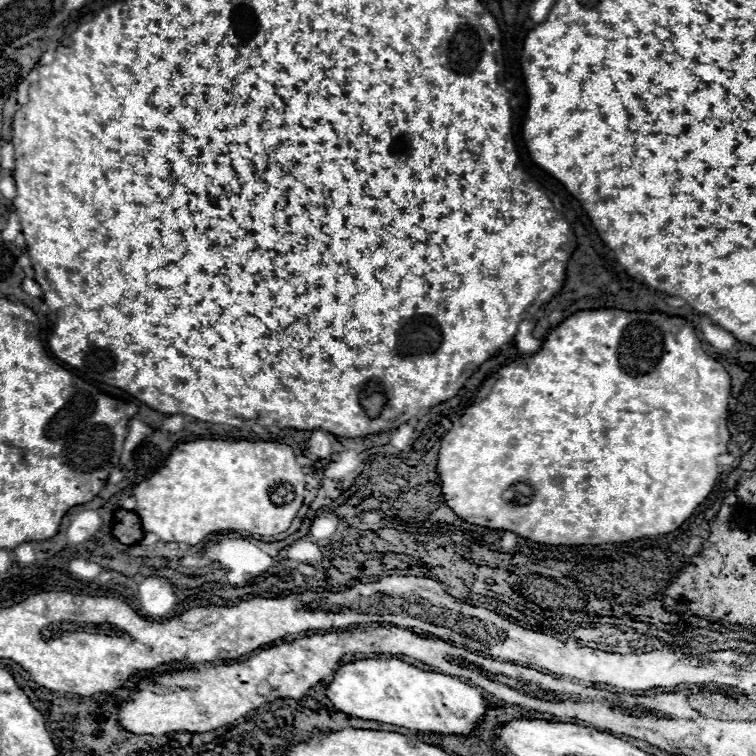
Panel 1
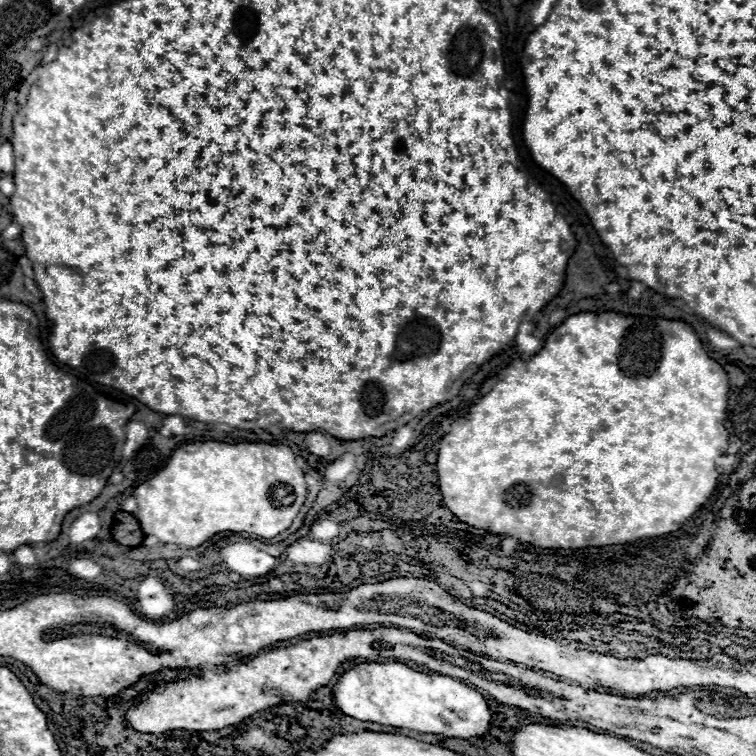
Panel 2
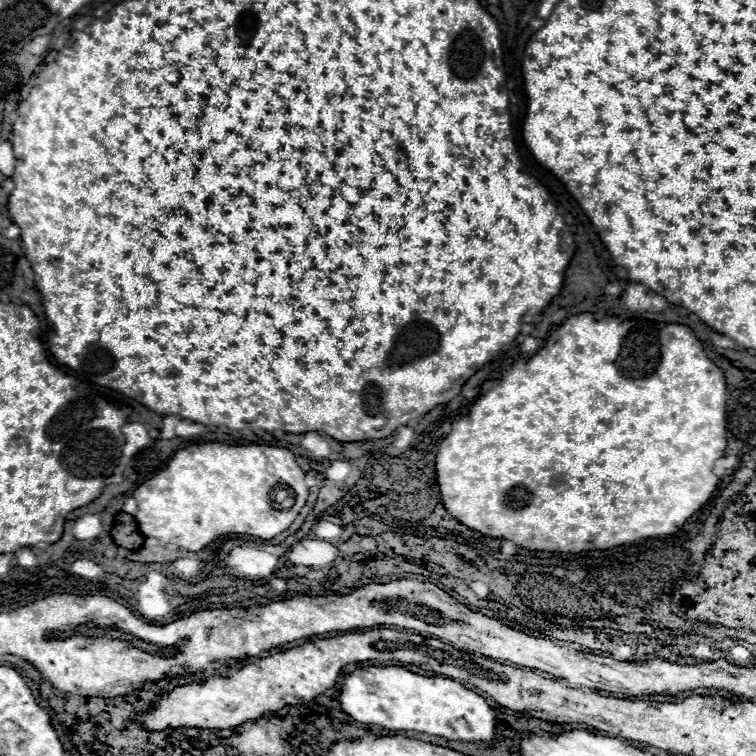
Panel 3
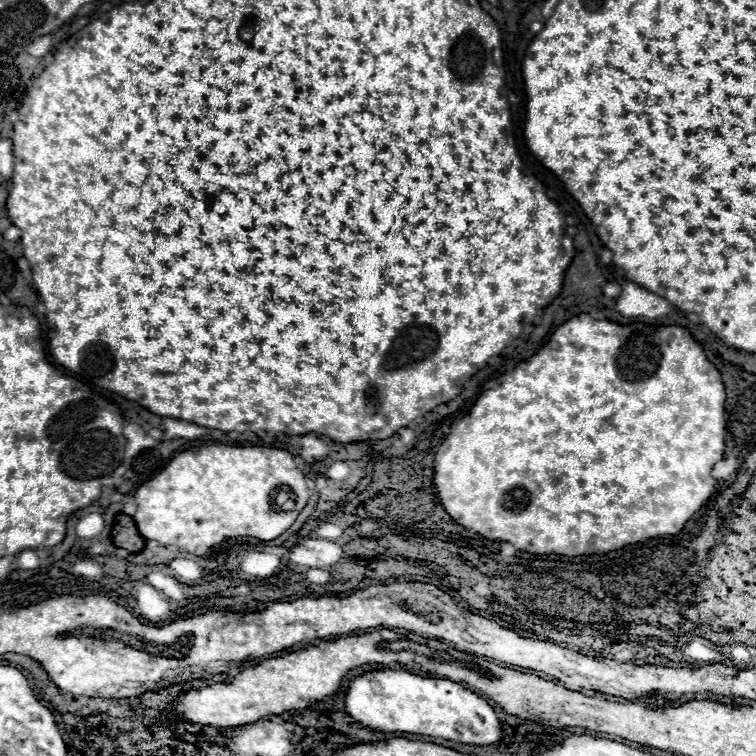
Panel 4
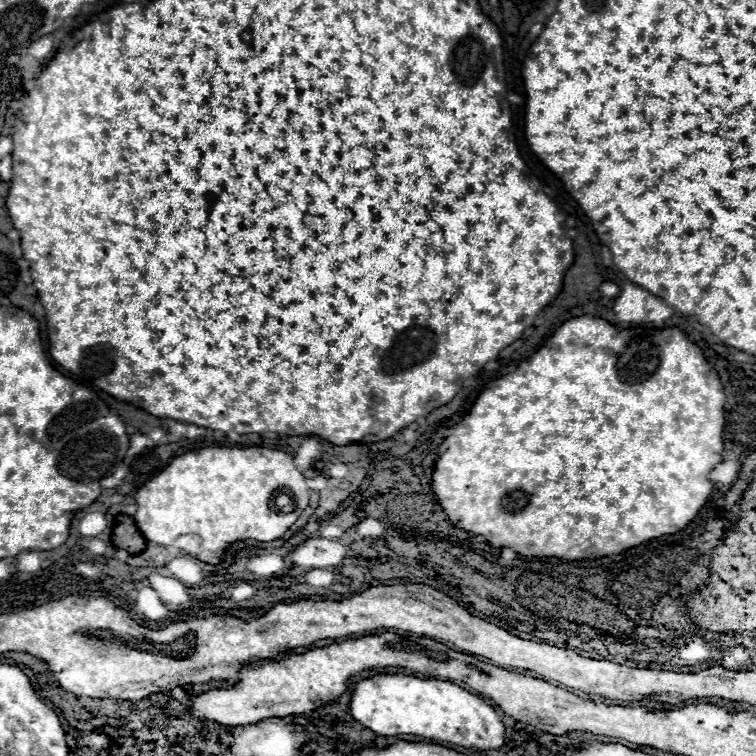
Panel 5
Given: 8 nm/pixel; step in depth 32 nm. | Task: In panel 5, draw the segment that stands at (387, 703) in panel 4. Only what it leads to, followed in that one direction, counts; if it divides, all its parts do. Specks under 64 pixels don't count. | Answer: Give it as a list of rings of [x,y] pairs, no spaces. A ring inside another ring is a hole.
[[[378,674],[354,686],[352,716],[378,736],[422,736],[446,740],[472,750],[502,750],[506,728],[498,712],[468,690],[442,680],[420,680],[406,674]]]

